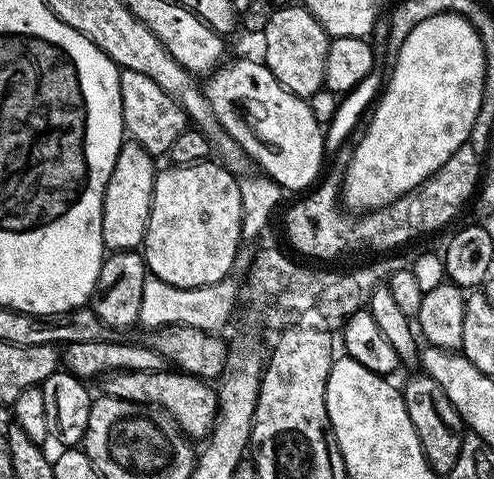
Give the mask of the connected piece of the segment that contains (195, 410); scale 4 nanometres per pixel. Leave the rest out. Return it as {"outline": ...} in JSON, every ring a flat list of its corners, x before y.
{"outline":[[178,369,165,371,113,371,98,380,97,386,103,395,108,395,121,401,145,403,169,412,177,421,177,425,192,441,206,440,215,421,219,417,219,397,216,388,210,382,204,381,198,375,189,375]]}

